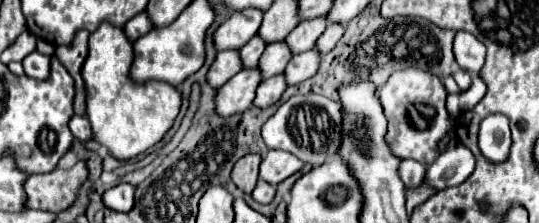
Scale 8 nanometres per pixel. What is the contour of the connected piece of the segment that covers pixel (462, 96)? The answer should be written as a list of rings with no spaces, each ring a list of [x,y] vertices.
[[[474,75],[470,89],[460,91],[458,95],[448,95],[446,109],[448,109],[448,113],[450,113],[452,117],[458,117],[458,115],[470,111],[470,109],[484,97],[484,93],[486,93],[484,81],[482,81],[478,75]]]

